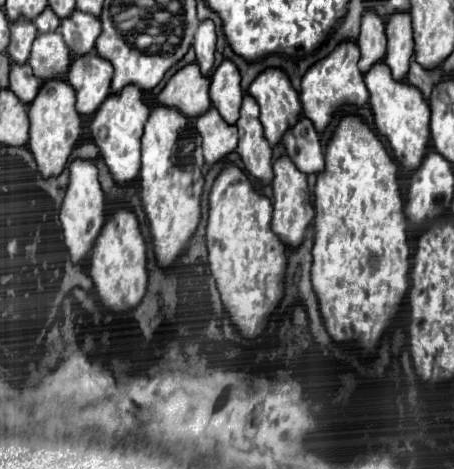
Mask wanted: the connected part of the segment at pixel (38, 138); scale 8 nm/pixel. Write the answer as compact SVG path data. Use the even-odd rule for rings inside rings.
M49 80L41 86L41 90L37 92L37 96L31 100L31 104L27 106L27 116L29 116L29 150L33 152L39 172L47 178L47 176L57 176L61 174L61 170L65 168L69 154L73 150L73 146L77 144L79 136L81 136L81 118L75 110L75 90L65 82L65 80Z

